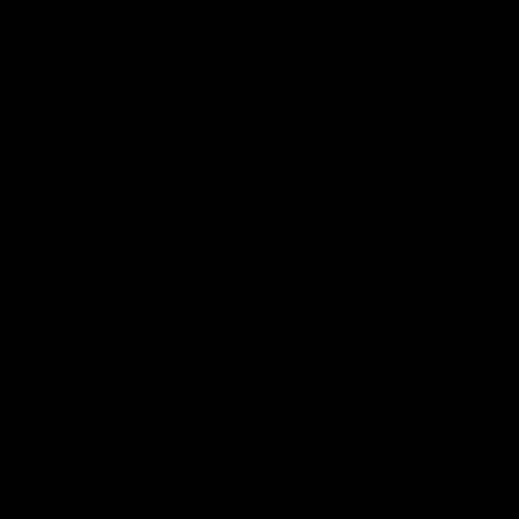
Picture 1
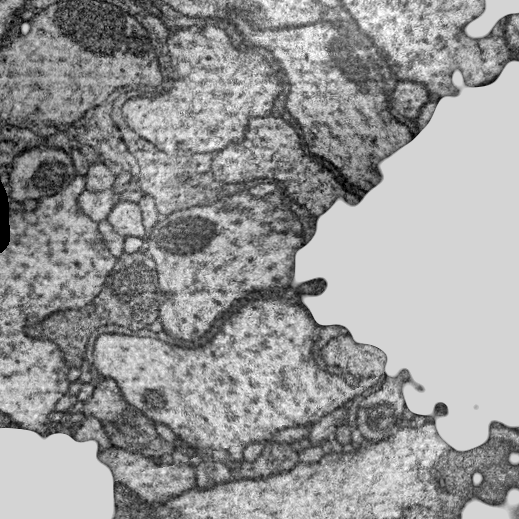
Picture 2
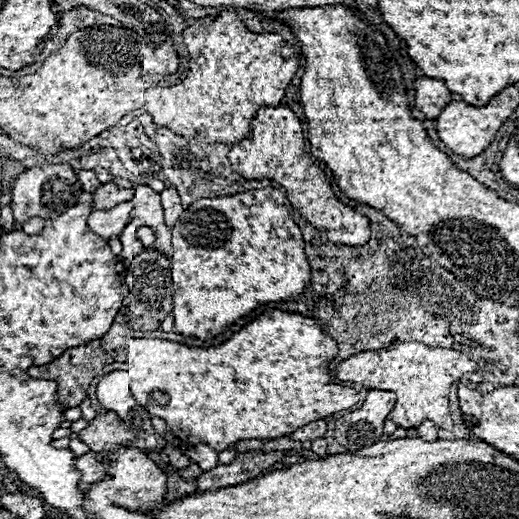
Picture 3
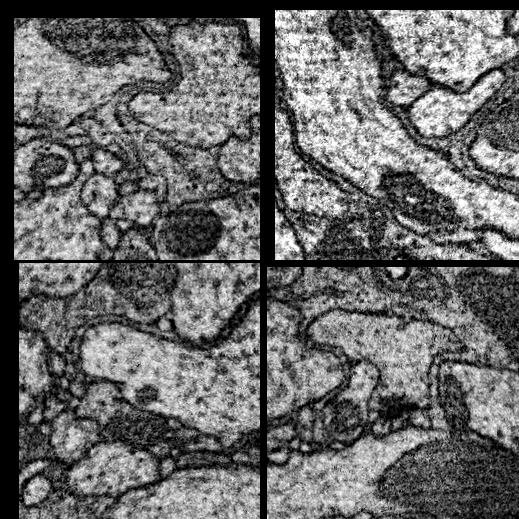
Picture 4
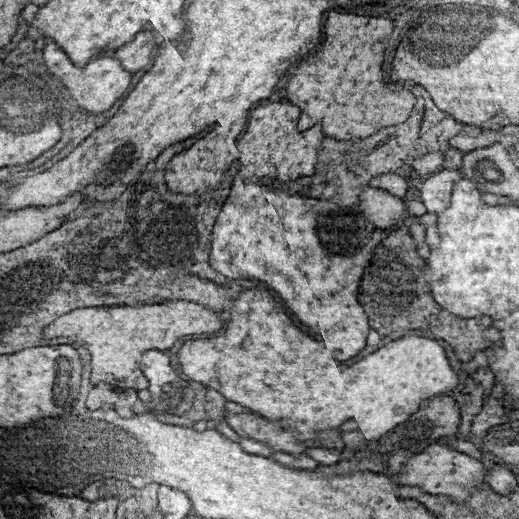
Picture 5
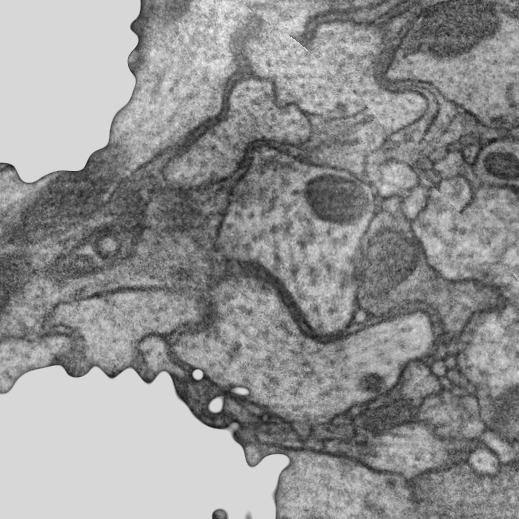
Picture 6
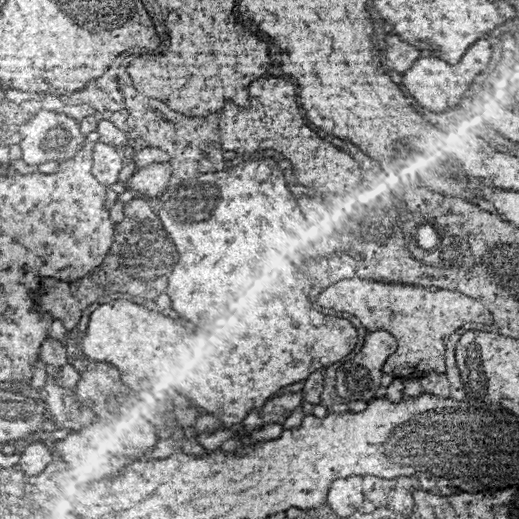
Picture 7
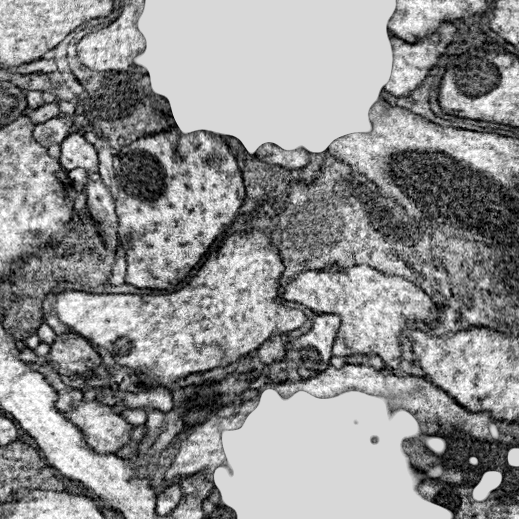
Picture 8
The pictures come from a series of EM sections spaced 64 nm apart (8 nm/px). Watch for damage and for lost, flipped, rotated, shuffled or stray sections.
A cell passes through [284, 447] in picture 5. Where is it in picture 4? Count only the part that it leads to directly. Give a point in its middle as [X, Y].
[274, 439]

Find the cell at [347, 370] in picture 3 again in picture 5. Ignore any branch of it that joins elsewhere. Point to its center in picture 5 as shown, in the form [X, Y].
[115, 337]

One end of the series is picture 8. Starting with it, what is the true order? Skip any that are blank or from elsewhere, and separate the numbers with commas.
8, 3, 2, 6, 4, 7, 5

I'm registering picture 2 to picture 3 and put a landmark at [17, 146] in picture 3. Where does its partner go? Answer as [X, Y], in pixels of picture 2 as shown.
[7, 127]

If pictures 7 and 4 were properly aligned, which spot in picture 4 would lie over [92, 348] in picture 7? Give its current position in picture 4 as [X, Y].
[87, 369]

